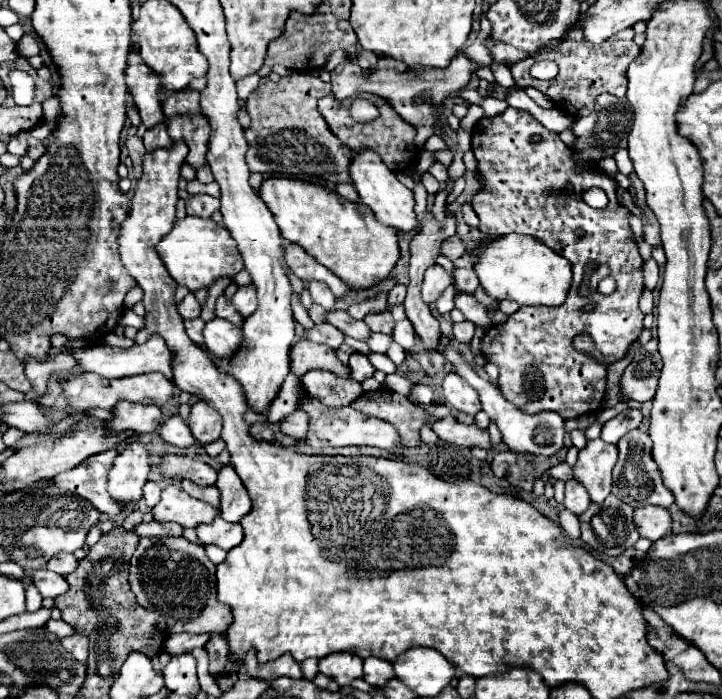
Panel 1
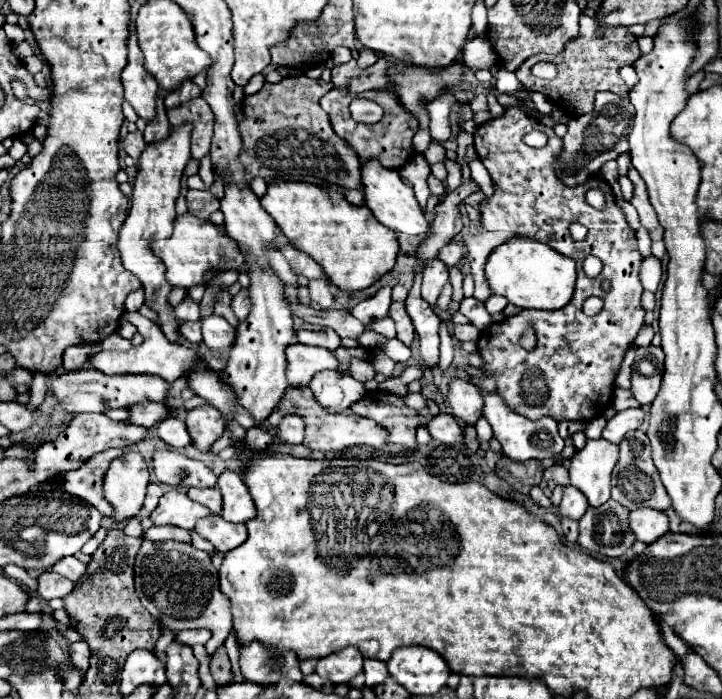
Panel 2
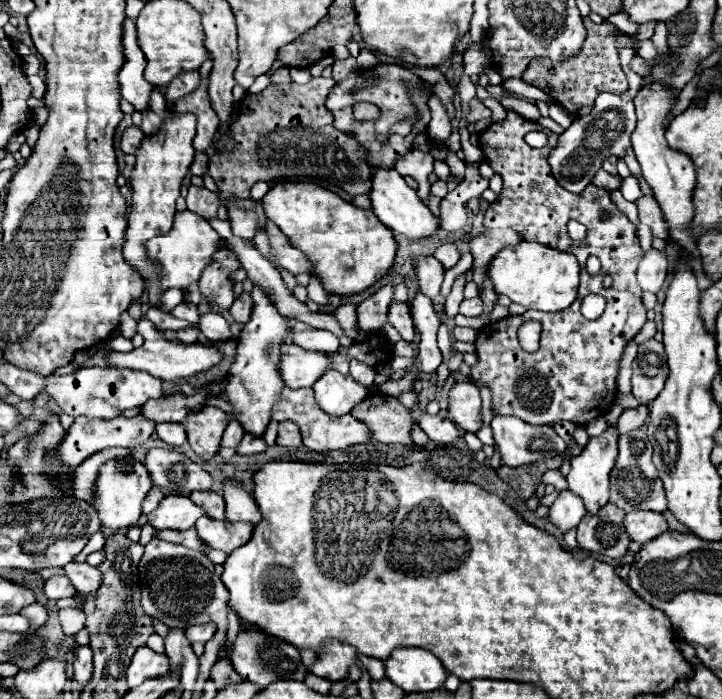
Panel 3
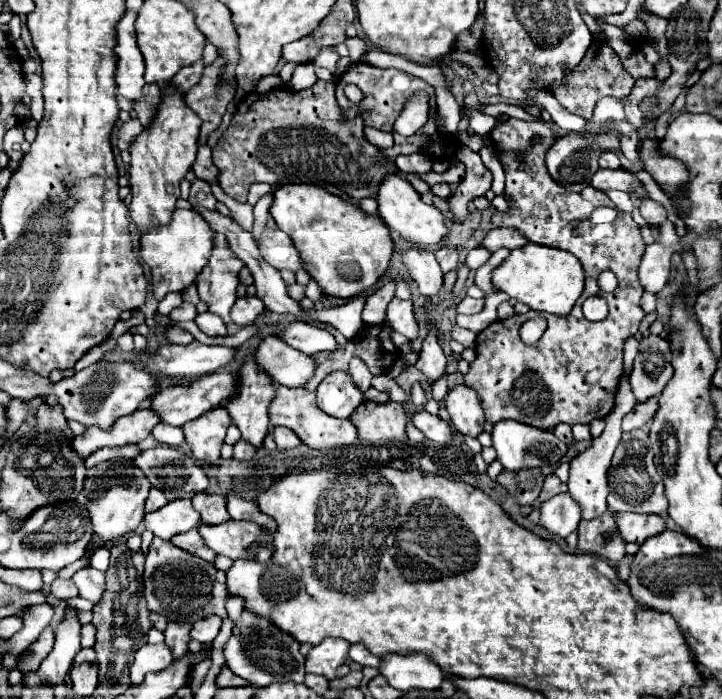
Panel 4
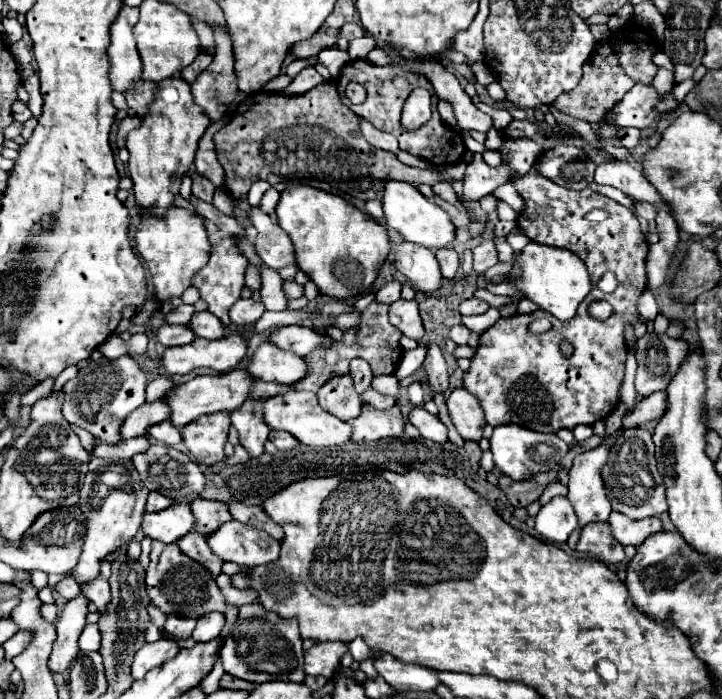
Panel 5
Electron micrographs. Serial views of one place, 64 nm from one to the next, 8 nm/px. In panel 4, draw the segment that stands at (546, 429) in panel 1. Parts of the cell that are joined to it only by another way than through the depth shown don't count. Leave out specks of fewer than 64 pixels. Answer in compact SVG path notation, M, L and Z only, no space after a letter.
M500 420L494 424L492 446L494 446L496 458L502 462L502 466L506 470L514 470L514 472L518 472L522 468L536 468L536 466L544 466L544 464L554 464L568 452L568 446L560 438L556 438L552 430L532 428L528 424L516 422L516 420Z

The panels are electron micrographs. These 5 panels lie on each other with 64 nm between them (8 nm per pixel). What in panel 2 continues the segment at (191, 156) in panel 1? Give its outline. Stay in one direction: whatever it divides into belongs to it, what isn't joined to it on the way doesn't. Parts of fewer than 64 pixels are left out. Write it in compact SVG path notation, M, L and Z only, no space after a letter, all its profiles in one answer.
M196 98L170 110L168 120L172 128L192 124L192 158L202 160L210 150L212 124L214 124L214 116L208 104L202 98Z

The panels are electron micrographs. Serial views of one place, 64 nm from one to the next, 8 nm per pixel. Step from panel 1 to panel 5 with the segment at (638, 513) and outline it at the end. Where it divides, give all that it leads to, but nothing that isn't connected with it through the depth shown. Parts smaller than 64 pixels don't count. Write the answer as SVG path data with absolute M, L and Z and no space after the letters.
M612 512L608 518L608 524L612 528L612 534L622 546L640 546L648 536L662 530L660 518L648 518L648 520L628 520L628 516L620 516L620 512Z

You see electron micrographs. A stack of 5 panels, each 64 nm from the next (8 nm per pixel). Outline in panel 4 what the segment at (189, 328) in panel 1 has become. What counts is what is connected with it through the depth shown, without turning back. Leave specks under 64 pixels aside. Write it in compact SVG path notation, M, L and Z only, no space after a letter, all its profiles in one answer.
M170 326L170 328L166 328L166 336L168 336L168 340L172 342L172 344L180 344L180 342L194 342L194 336L190 334L190 332L186 332L186 330L182 330L182 328L176 328L176 326Z

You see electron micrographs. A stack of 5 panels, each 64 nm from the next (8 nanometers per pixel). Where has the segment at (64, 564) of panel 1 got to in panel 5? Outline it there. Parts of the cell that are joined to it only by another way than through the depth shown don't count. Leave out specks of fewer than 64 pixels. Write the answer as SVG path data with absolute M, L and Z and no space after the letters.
M98 576L96 580L92 580L92 584L84 584L82 588L84 596L88 596L90 602L94 602L100 610L106 608L106 604L110 602L110 588L108 588L108 580L104 576Z

